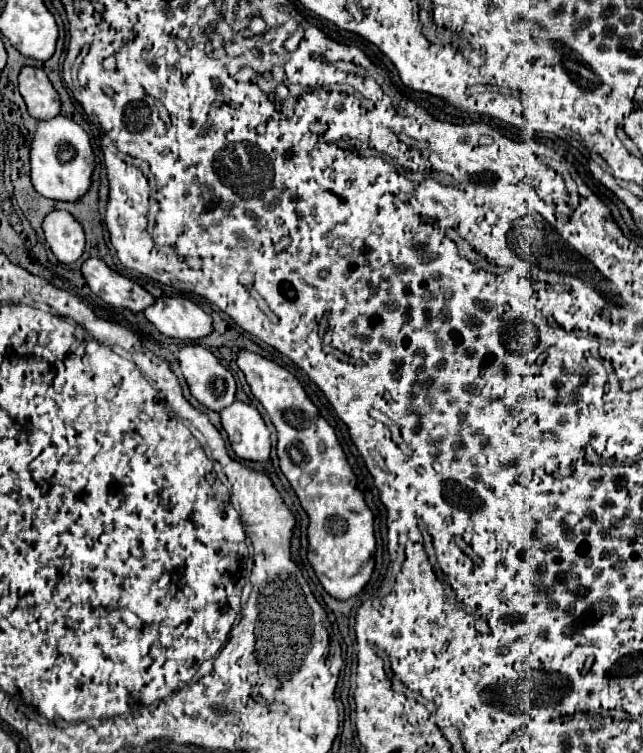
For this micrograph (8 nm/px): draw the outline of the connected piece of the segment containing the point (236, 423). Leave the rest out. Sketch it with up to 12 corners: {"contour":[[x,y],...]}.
{"contour":[[233,402],[221,422],[235,456],[269,460],[271,432],[255,406]]}

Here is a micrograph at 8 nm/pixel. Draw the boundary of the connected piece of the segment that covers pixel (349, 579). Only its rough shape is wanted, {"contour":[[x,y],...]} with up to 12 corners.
{"contour":[[237,364],[277,428],[309,514],[309,562],[333,598],[373,574],[373,512],[301,382]]}

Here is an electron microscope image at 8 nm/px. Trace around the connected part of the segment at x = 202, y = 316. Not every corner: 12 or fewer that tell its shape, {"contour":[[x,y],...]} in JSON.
{"contour":[[185,296],[159,298],[145,318],[165,336],[197,340],[213,318]]}

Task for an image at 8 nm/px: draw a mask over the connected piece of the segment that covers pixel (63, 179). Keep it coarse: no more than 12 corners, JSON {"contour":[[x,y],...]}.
{"contour":[[65,116],[39,122],[31,180],[77,202],[91,188],[89,134]]}

